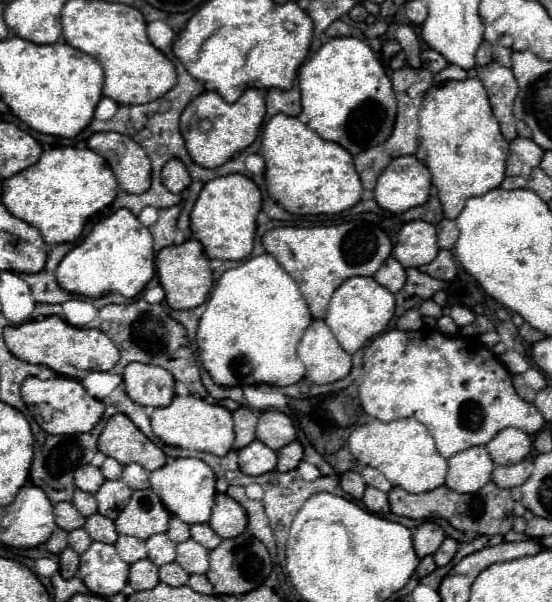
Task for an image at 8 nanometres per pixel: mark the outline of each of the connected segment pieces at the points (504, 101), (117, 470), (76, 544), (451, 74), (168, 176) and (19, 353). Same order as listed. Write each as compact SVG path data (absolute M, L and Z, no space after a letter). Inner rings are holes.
M490 63L486 67L478 67L478 79L484 83L488 91L488 99L494 111L494 117L500 123L502 135L510 141L516 137L516 119L512 115L512 105L518 95L518 83L512 71L500 63Z
M106 456L104 462L98 467L102 473L104 473L104 477L106 477L107 480L117 480L122 477L122 465L116 461L116 459L112 459L112 457Z
M74 529L68 533L68 541L70 541L70 547L76 551L76 553L84 553L88 549L92 539L90 535L84 531L84 529Z
M448 65L448 69L444 69L444 71L440 71L440 73L434 75L434 83L440 85L442 81L448 81L448 79L466 79L466 77L468 77L468 73L462 67Z
M170 159L162 167L162 181L172 193L180 193L190 185L192 179L190 179L190 175L188 175L188 171L180 159Z
M56 315L44 317L42 321L26 321L20 325L8 325L4 327L4 341L6 341L6 347L18 359L26 363L52 367L60 375L78 380L83 379L87 371L110 371L120 359L116 345L100 329L74 327ZM62 363L70 363L70 365L62 365Z

